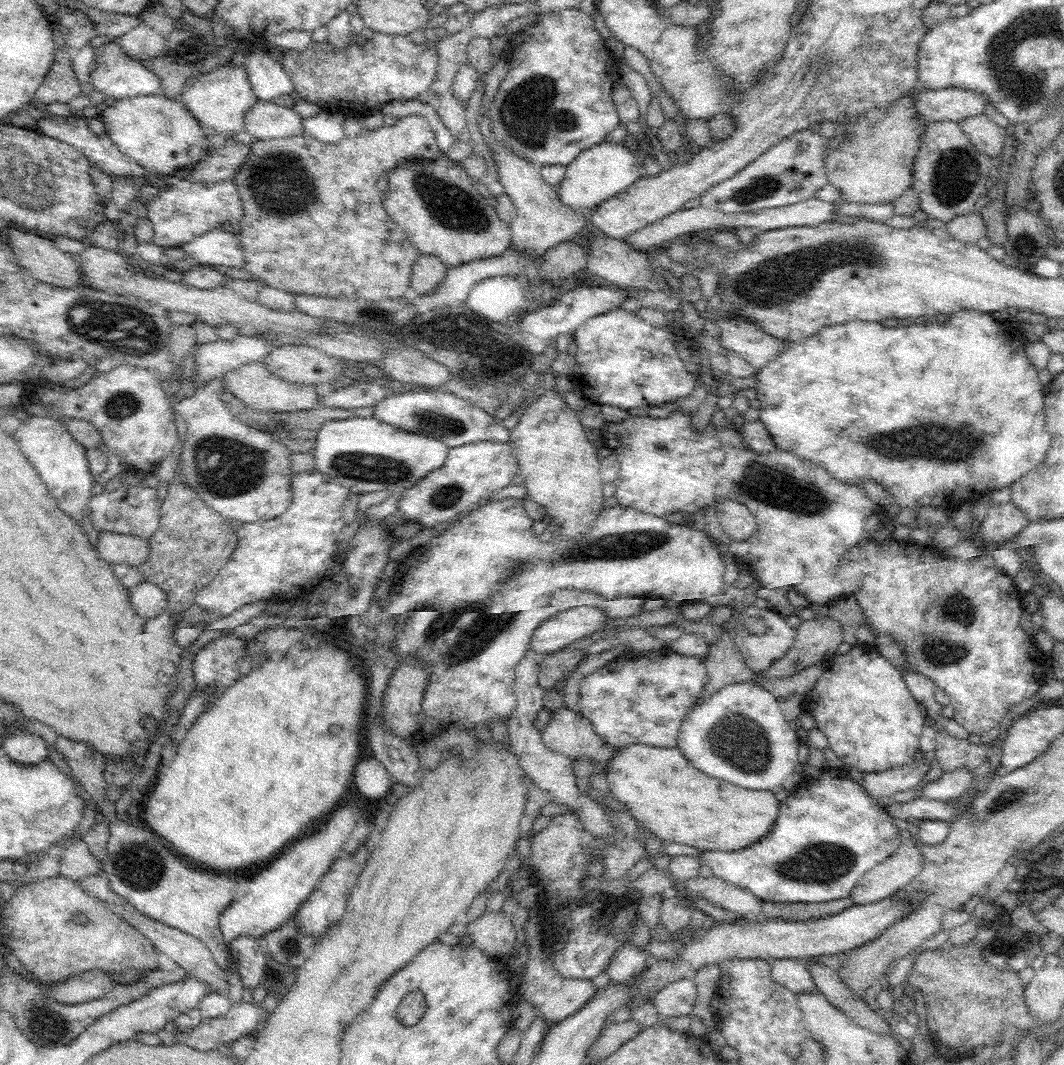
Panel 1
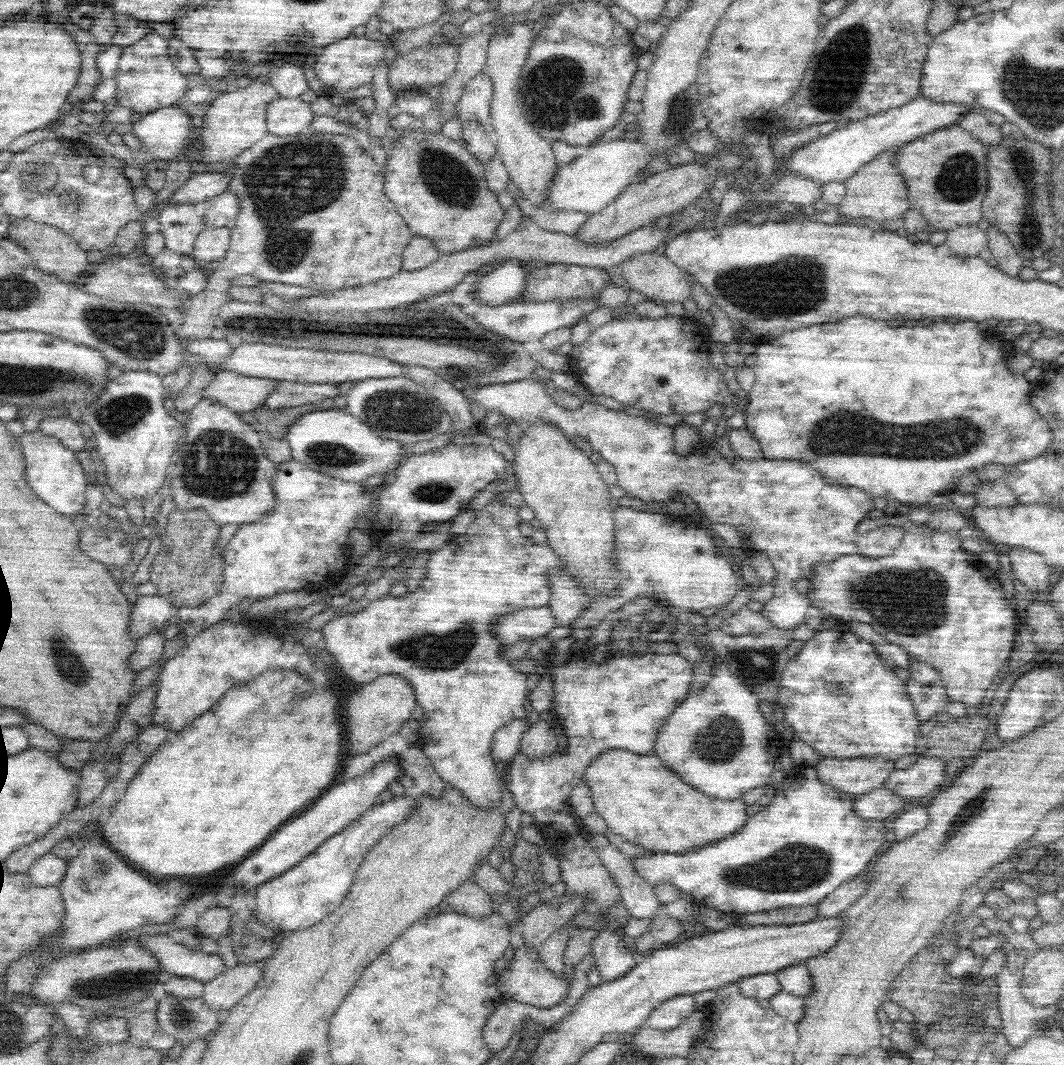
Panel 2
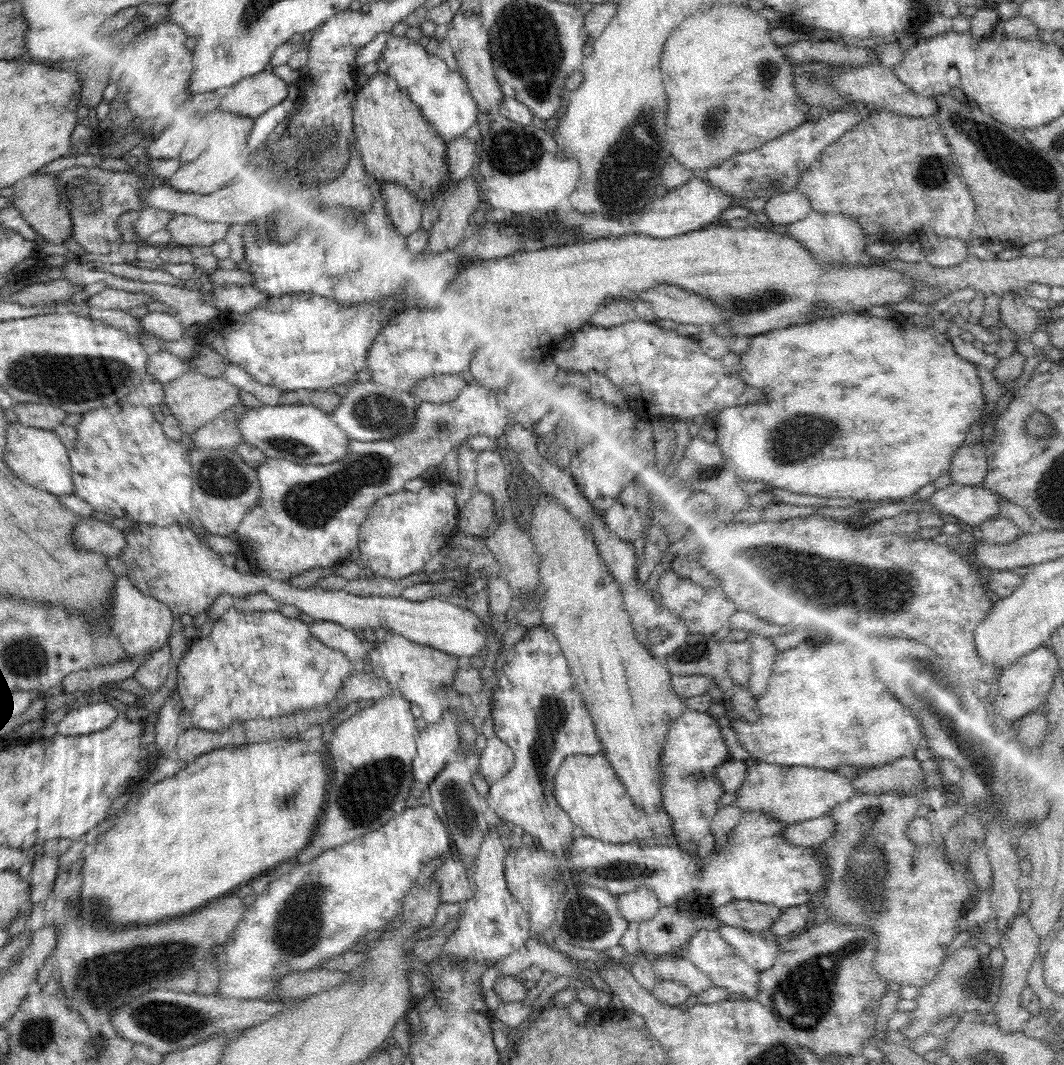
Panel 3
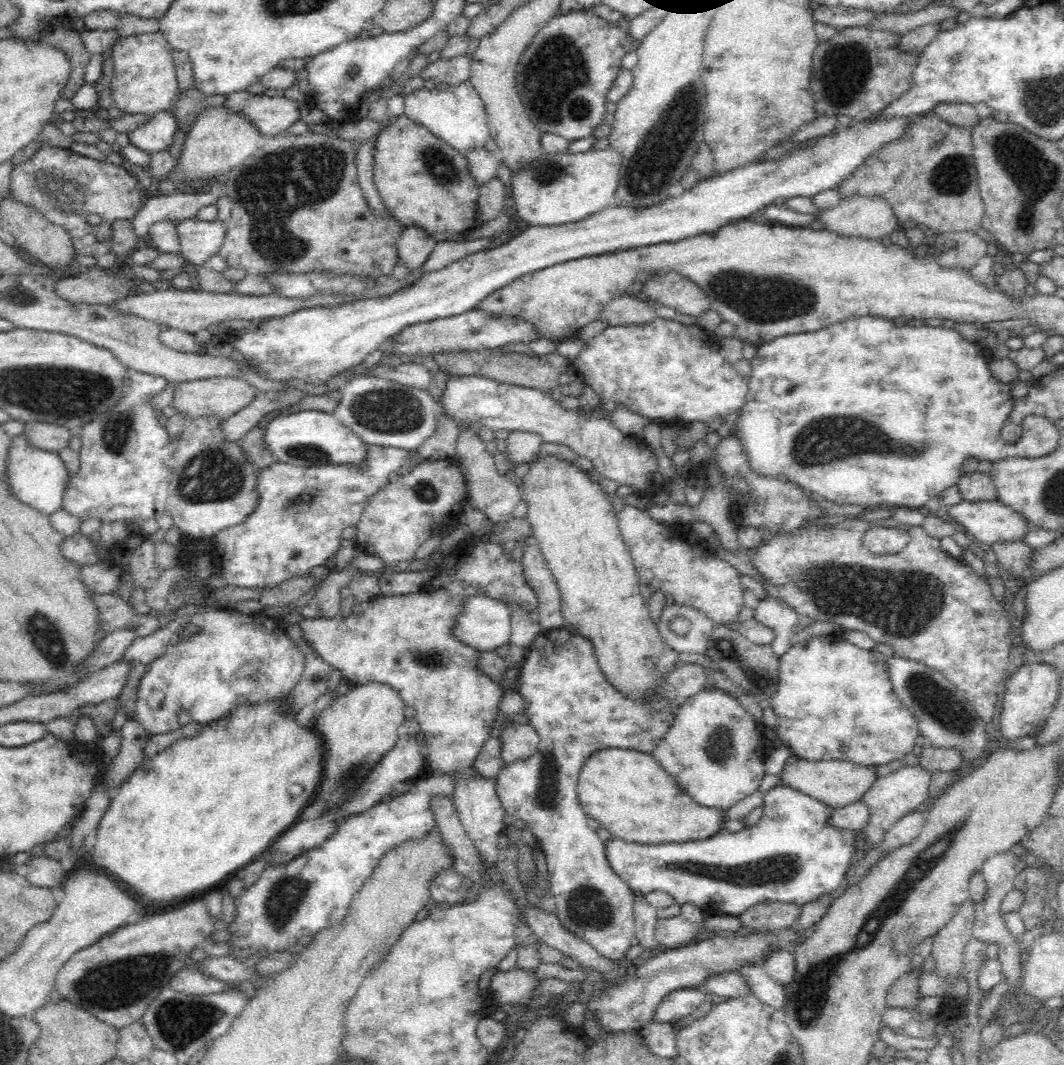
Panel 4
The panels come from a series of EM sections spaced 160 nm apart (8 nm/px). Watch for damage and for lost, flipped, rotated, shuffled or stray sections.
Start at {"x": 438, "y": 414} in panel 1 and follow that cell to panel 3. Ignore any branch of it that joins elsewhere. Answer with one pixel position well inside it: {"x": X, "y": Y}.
{"x": 371, "y": 412}

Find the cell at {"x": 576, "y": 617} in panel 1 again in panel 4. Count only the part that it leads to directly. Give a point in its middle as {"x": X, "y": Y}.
{"x": 484, "y": 623}

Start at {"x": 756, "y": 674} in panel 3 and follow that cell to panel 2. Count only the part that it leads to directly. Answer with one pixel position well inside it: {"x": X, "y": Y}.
{"x": 783, "y": 508}

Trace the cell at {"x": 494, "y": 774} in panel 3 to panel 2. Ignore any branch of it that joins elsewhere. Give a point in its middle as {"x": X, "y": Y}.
{"x": 538, "y": 741}

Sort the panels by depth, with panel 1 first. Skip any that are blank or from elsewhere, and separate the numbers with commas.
1, 2, 4, 3

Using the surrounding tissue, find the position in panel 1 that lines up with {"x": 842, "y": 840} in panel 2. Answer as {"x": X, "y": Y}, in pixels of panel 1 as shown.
{"x": 854, "y": 845}

